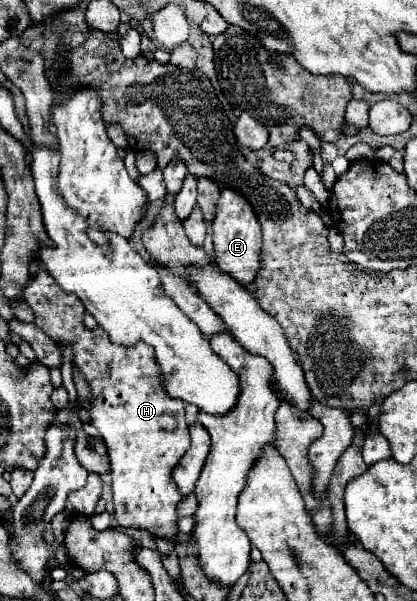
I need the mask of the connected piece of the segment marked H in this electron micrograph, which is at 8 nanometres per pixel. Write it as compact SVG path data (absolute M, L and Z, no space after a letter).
M30 260L30 280L24 286L24 300L34 312L34 324L44 330L58 346L60 350L70 348L72 350L72 362L76 370L86 378L90 386L90 424L98 428L102 440L108 448L110 458L110 476L112 476L112 490L114 490L114 516L120 526L136 526L146 528L154 536L164 536L172 540L178 534L176 526L176 504L182 500L182 494L178 492L176 484L170 482L170 474L178 460L184 456L184 452L190 446L190 434L188 424L184 420L184 402L178 398L168 396L162 374L158 368L158 362L154 360L154 348L148 344L134 344L134 346L122 346L112 344L110 336L102 328L88 330L84 326L84 310L78 310L80 300L76 296L70 296L58 288L54 278L40 266L40 260Z

